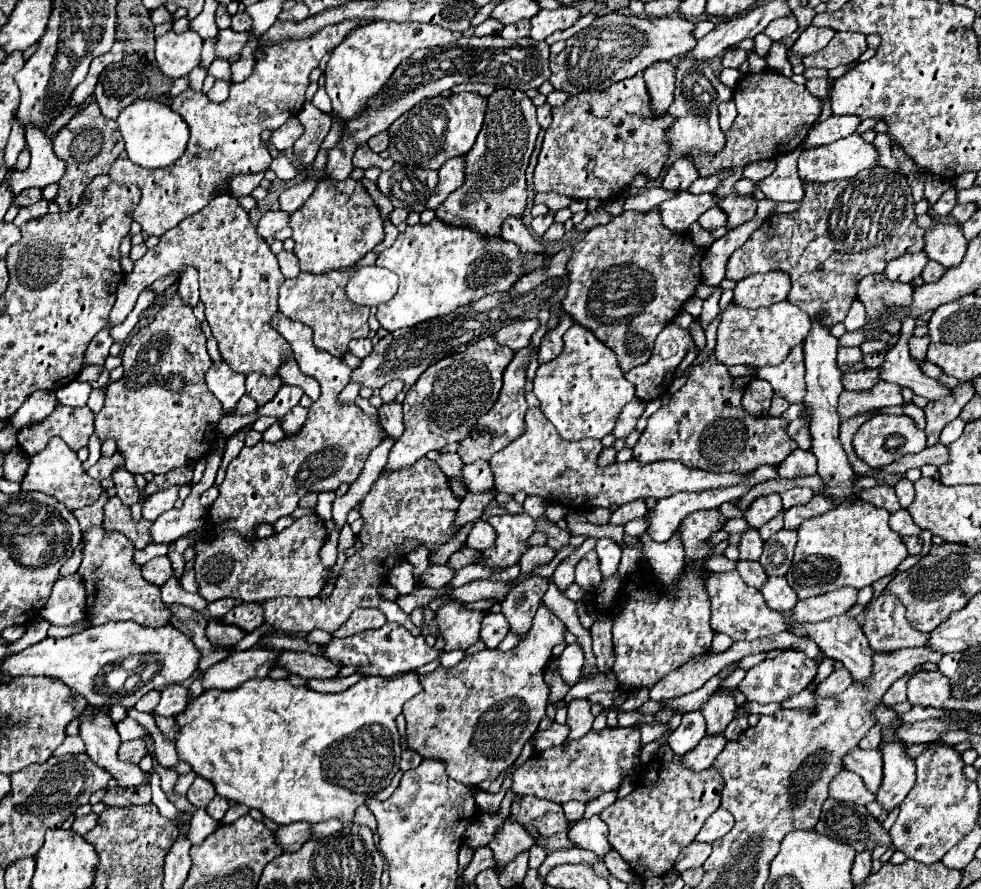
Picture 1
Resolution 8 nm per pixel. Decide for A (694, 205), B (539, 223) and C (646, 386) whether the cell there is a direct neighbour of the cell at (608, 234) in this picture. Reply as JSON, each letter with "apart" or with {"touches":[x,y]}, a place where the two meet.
{"A":{"touches":[668,227]},"B":"apart","C":{"touches":[652,350]}}

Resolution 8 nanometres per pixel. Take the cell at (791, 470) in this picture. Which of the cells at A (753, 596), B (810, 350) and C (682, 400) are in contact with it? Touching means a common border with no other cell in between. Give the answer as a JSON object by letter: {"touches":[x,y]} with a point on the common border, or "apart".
{"A":"apart","B":{"touches":[816,459]},"C":{"touches":[786,457]}}

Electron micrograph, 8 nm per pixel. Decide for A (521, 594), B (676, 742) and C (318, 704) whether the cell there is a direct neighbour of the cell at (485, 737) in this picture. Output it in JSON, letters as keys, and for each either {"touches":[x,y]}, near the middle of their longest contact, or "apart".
{"A":{"touches":[532,623]},"B":"apart","C":{"touches":[414,696]}}

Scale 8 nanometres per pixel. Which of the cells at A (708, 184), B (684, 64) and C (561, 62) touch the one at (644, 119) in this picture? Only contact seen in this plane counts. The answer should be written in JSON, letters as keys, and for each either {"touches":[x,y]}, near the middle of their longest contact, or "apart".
{"A":"apart","B":{"touches":[667,129]},"C":{"touches":[608,86]}}

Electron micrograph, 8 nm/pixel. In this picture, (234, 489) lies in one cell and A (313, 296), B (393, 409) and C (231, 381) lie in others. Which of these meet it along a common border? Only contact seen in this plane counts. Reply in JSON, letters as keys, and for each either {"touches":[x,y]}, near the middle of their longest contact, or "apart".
{"A":{"touches":[312,334]},"B":{"touches":[381,429]},"C":"apart"}

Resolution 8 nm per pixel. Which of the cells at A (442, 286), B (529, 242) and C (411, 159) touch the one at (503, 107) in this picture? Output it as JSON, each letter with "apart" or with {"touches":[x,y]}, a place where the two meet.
{"A":{"touches":[466,226]},"B":{"touches":[505,219]},"C":{"touches":[480,128]}}

